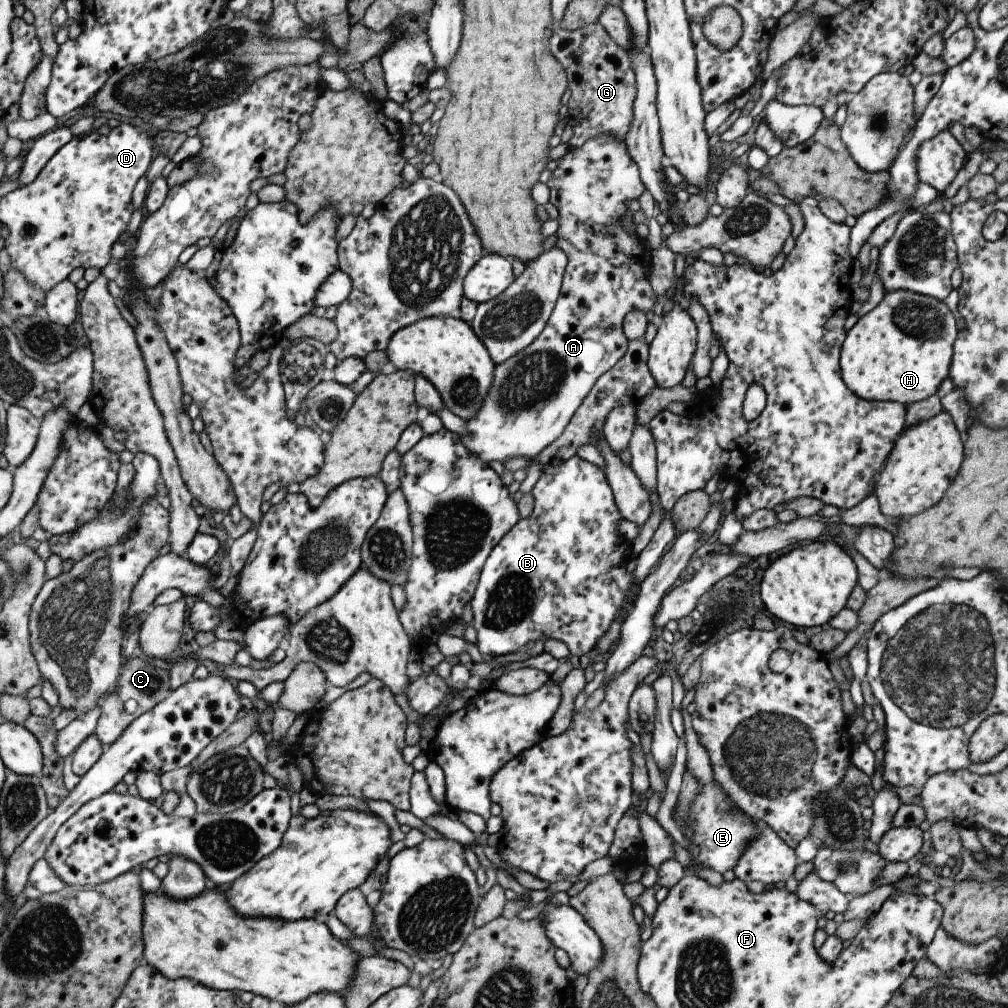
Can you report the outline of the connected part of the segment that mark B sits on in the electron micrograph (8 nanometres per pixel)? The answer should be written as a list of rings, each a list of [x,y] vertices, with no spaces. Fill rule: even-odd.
[[[576,454],[560,462],[557,465],[543,466],[541,475],[535,482],[535,485],[530,490],[534,501],[531,513],[525,518],[519,519],[500,539],[499,542],[491,549],[483,563],[479,578],[470,600],[472,610],[472,622],[469,624],[477,633],[477,650],[484,658],[492,658],[495,656],[505,656],[516,650],[520,650],[521,646],[526,648],[532,645],[537,640],[546,640],[554,638],[566,644],[568,652],[575,656],[587,654],[596,646],[596,642],[610,628],[612,621],[616,619],[619,611],[624,611],[625,616],[632,609],[636,594],[633,590],[634,578],[631,571],[626,569],[626,564],[629,562],[627,555],[627,547],[629,541],[618,531],[619,521],[622,514],[615,506],[614,498],[604,475],[604,470],[601,467],[591,464]]]

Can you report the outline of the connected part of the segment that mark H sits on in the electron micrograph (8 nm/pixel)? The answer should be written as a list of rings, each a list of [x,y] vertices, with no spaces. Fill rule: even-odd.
[[[896,290],[891,291],[890,293],[885,293],[883,298],[868,313],[865,313],[859,320],[857,320],[853,327],[845,333],[845,338],[841,343],[840,355],[838,358],[839,374],[841,375],[842,381],[845,383],[845,386],[847,386],[847,388],[855,394],[855,396],[869,402],[895,401],[908,406],[922,401],[924,398],[930,397],[931,395],[935,395],[935,391],[937,390],[940,382],[943,379],[948,378],[952,357],[952,344],[958,337],[958,324],[958,312],[951,312],[943,301],[940,301],[939,299],[904,290]]]

